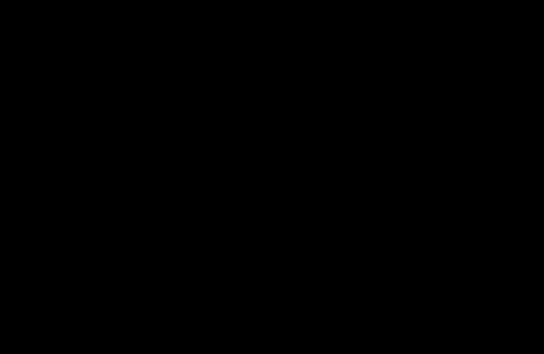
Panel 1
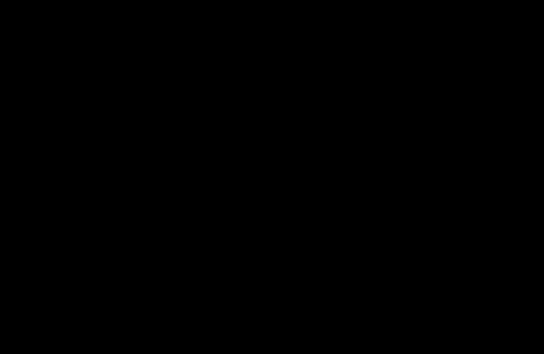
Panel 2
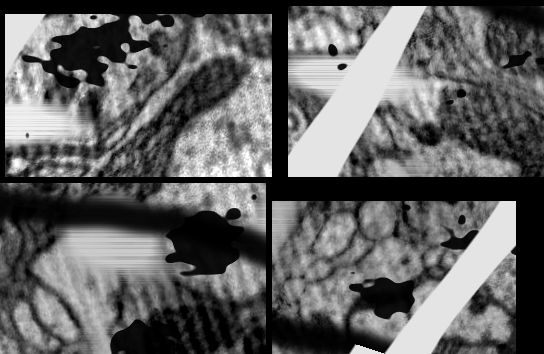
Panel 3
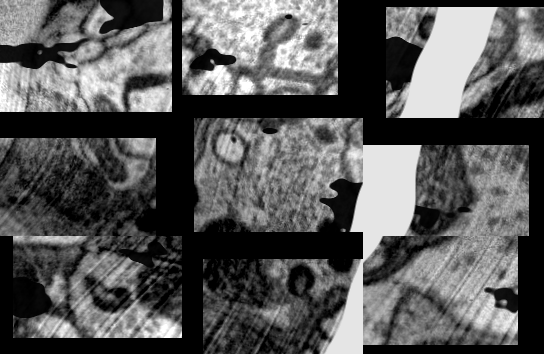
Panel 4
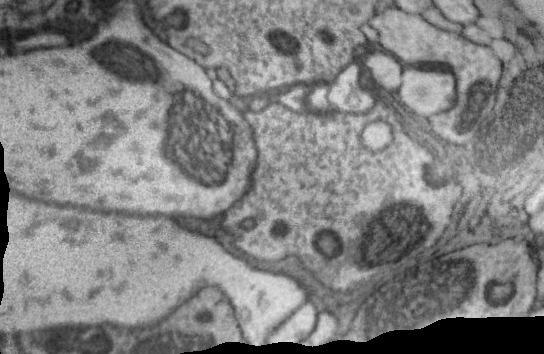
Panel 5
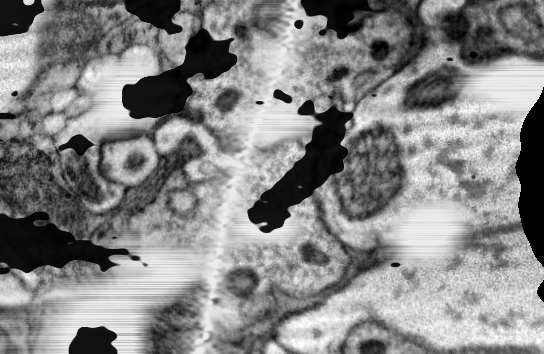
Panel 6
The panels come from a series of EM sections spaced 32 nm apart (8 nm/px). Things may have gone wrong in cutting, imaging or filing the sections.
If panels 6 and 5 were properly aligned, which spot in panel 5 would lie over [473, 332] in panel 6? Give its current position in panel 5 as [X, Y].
[102, 307]

